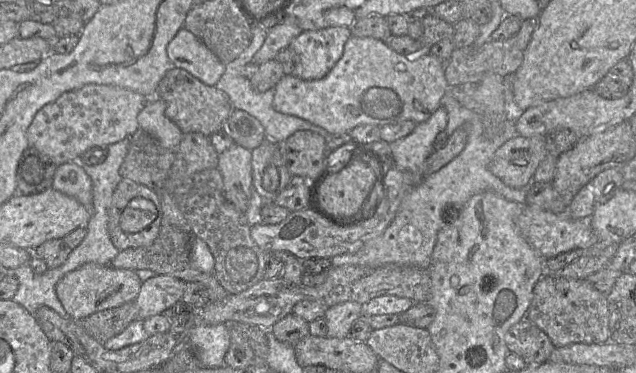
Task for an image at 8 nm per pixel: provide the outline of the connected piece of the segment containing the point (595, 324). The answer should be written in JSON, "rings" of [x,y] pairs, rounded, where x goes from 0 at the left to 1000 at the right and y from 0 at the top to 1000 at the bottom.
{"rings":[[[857,732],[838,775],[830,855],[865,906],[873,930],[903,920],[948,922],[959,914],[953,791],[921,748],[898,748]]]}

